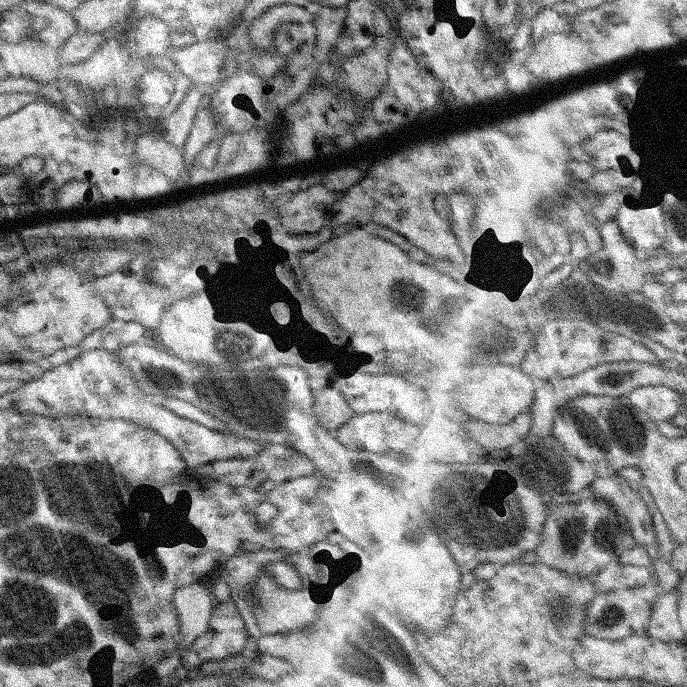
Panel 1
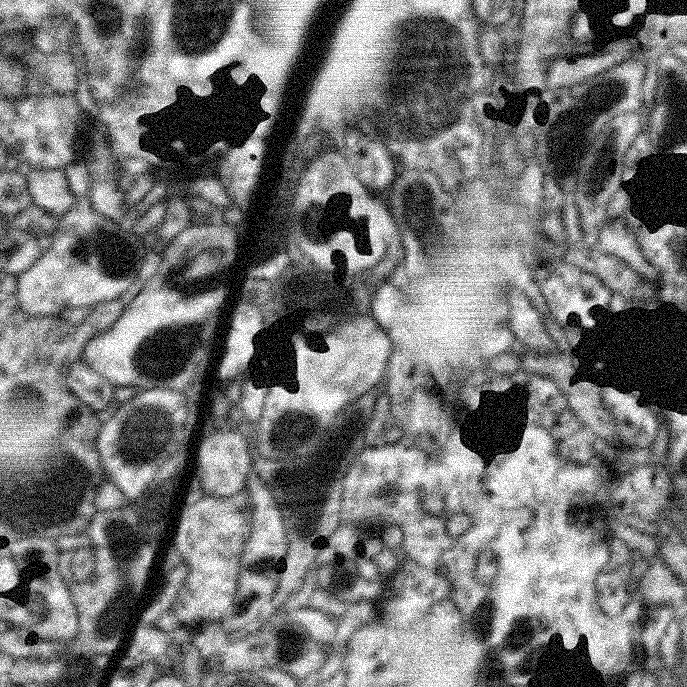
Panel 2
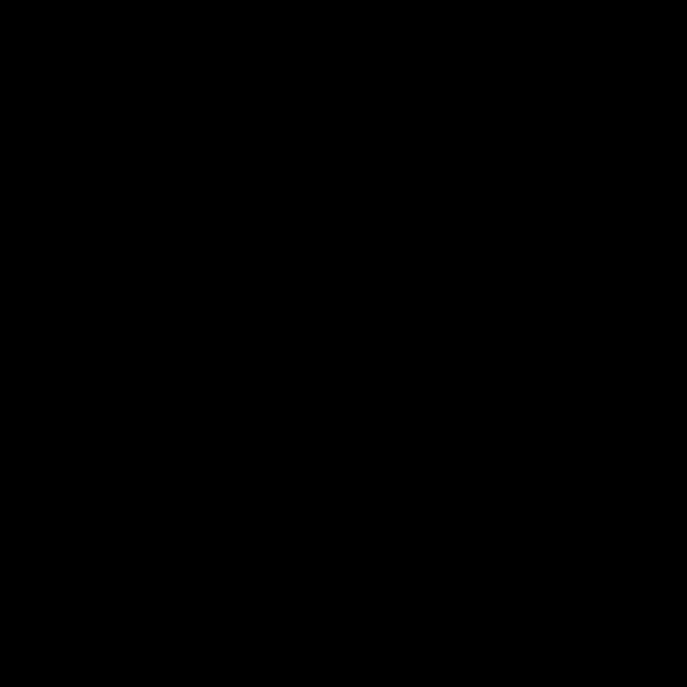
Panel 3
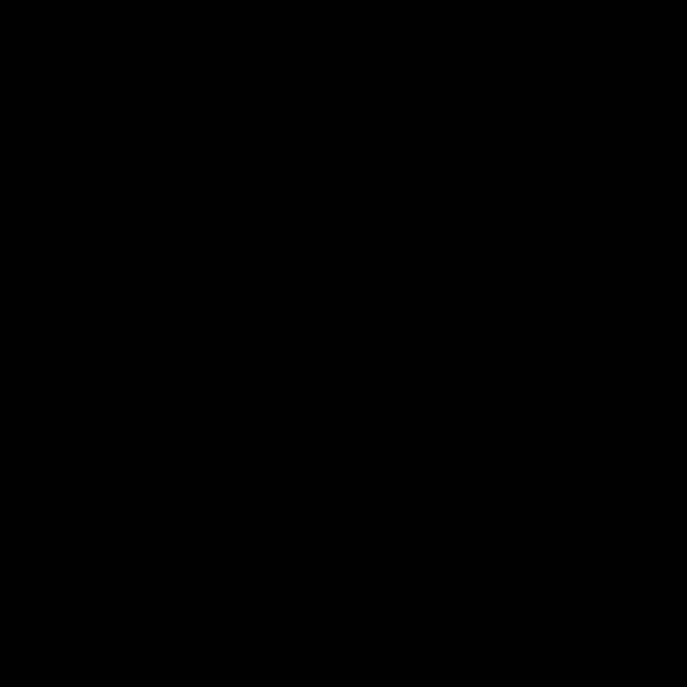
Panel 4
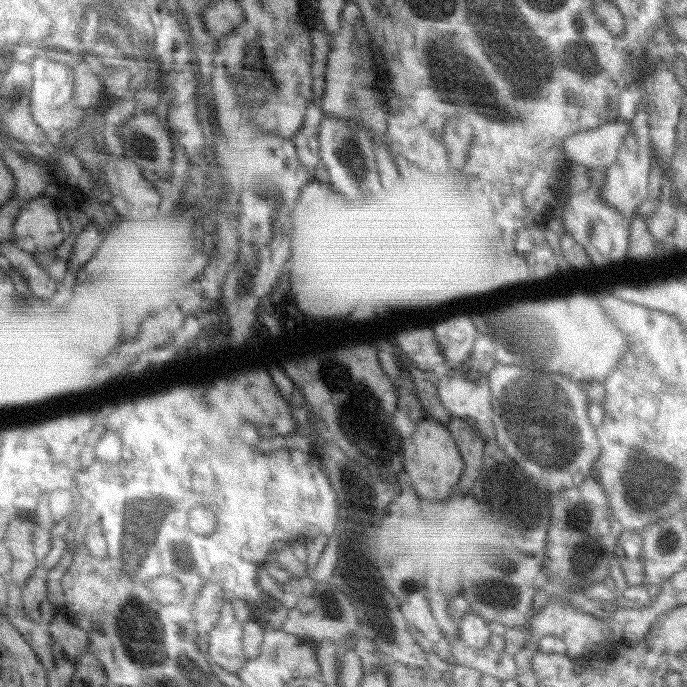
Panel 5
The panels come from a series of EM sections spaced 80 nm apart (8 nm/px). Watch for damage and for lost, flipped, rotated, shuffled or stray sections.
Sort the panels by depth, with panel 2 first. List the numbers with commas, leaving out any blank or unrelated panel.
2, 5, 1

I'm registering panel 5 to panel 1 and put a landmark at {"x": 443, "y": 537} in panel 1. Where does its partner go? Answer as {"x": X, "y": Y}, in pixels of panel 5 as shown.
{"x": 553, "y": 374}

